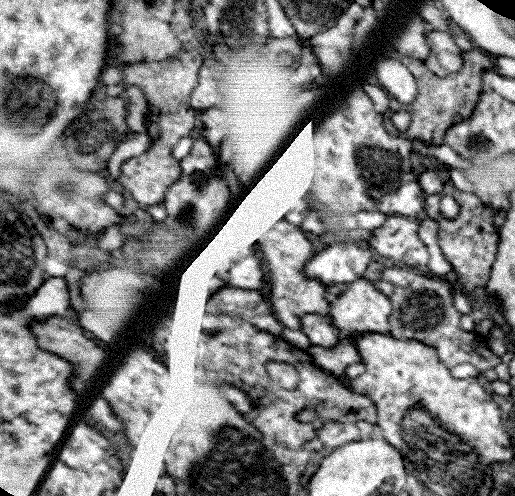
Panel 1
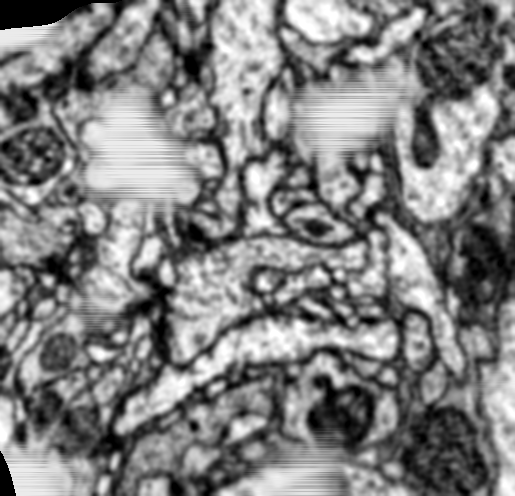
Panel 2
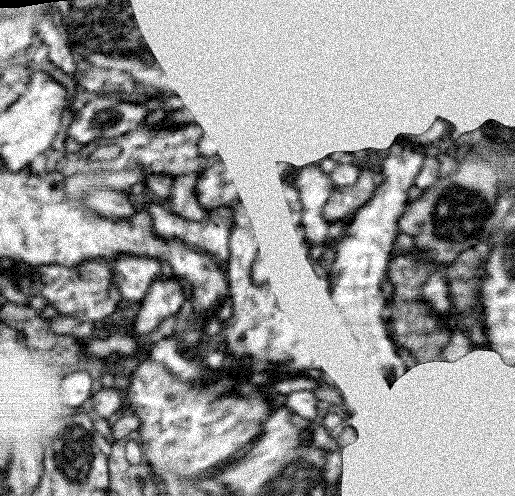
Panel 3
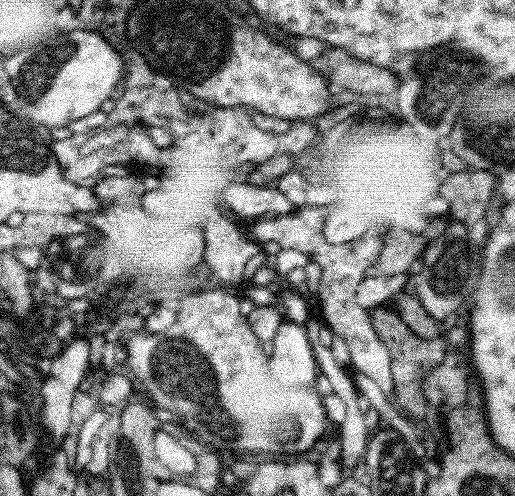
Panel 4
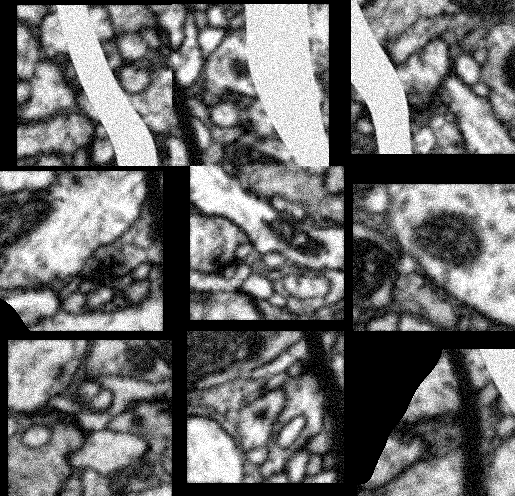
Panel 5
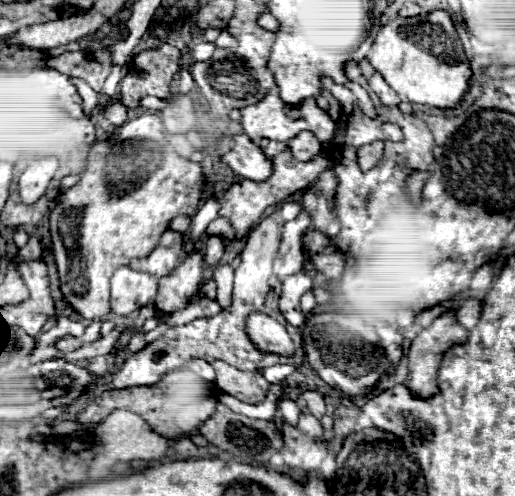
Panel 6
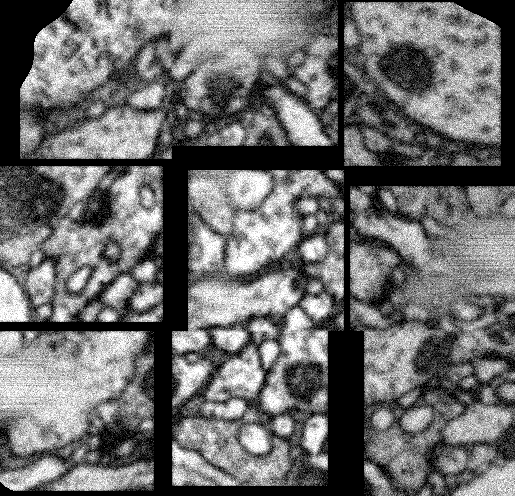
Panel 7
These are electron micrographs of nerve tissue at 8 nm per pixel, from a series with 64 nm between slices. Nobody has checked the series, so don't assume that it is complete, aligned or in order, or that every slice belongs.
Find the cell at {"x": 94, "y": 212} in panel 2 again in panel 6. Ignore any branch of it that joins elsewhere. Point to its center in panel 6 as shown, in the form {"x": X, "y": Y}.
{"x": 89, "y": 100}

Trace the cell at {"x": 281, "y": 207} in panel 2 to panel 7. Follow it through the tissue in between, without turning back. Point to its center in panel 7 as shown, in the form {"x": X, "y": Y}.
{"x": 209, "y": 254}

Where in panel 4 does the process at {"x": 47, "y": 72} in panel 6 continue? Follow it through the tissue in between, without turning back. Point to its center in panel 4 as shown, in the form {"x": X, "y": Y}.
{"x": 100, "y": 449}

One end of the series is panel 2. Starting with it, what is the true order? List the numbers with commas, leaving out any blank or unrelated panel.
2, 3, 5, 7, 1, 6, 4

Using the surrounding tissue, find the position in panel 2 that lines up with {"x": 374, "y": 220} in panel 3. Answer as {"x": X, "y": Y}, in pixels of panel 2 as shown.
{"x": 311, "y": 334}

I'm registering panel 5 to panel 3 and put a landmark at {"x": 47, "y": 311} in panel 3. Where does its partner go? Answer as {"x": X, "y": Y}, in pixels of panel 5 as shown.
{"x": 158, "y": 263}

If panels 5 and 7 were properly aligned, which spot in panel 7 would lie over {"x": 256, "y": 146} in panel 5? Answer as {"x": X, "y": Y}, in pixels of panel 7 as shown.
{"x": 312, "y": 457}

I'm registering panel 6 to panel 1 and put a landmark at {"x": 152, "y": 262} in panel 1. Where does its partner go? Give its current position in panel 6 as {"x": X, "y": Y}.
{"x": 303, "y": 366}

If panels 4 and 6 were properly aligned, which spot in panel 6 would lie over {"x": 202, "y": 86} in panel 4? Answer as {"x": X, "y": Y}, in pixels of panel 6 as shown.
{"x": 439, "y": 192}

